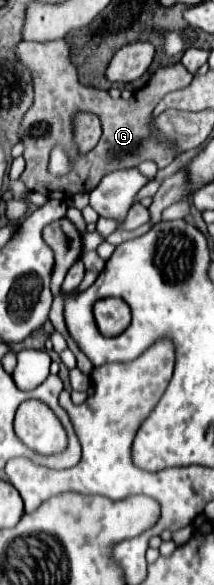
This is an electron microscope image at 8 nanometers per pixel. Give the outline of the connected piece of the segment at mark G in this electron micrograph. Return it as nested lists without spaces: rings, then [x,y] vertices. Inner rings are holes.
[[[63,39],[61,41],[45,41],[45,43],[21,41],[17,47],[17,55],[33,71],[33,77],[35,77],[35,81],[33,81],[35,103],[23,117],[23,123],[19,129],[21,141],[25,143],[23,157],[27,161],[27,167],[21,173],[21,181],[27,185],[27,189],[43,193],[49,199],[67,201],[67,197],[71,197],[75,193],[93,191],[97,187],[97,183],[101,181],[101,177],[115,169],[137,167],[143,159],[155,161],[159,169],[163,169],[171,163],[171,151],[151,139],[149,123],[151,123],[151,113],[153,113],[155,105],[169,91],[183,89],[191,83],[193,75],[181,63],[159,69],[157,73],[153,73],[153,77],[149,79],[149,83],[143,89],[135,91],[129,101],[123,101],[123,99],[111,99],[109,93],[79,83],[77,67],[71,59],[71,47]],[[75,113],[93,113],[101,119],[101,125],[103,125],[103,135],[101,135],[97,147],[91,149],[87,155],[79,155],[79,149],[73,143]],[[57,143],[63,143],[67,147],[69,155],[73,155],[73,171],[63,179],[51,177],[47,171],[51,147]]]

